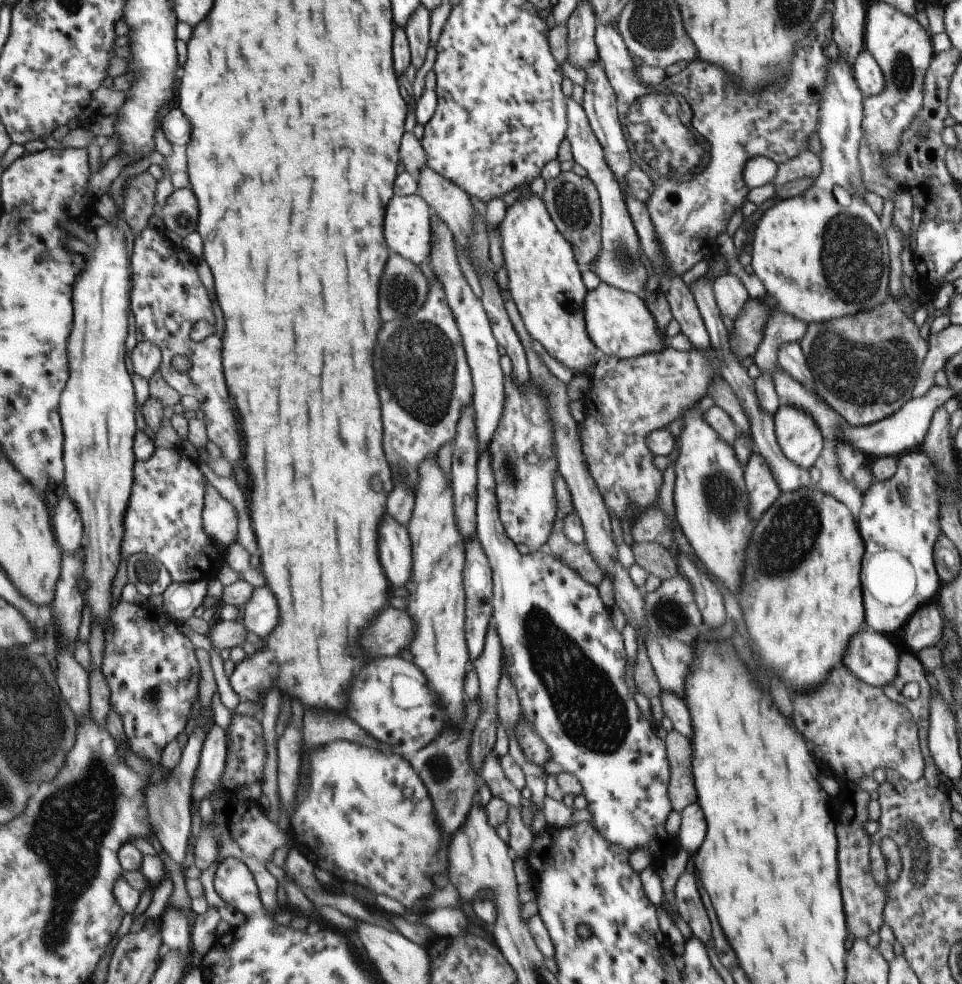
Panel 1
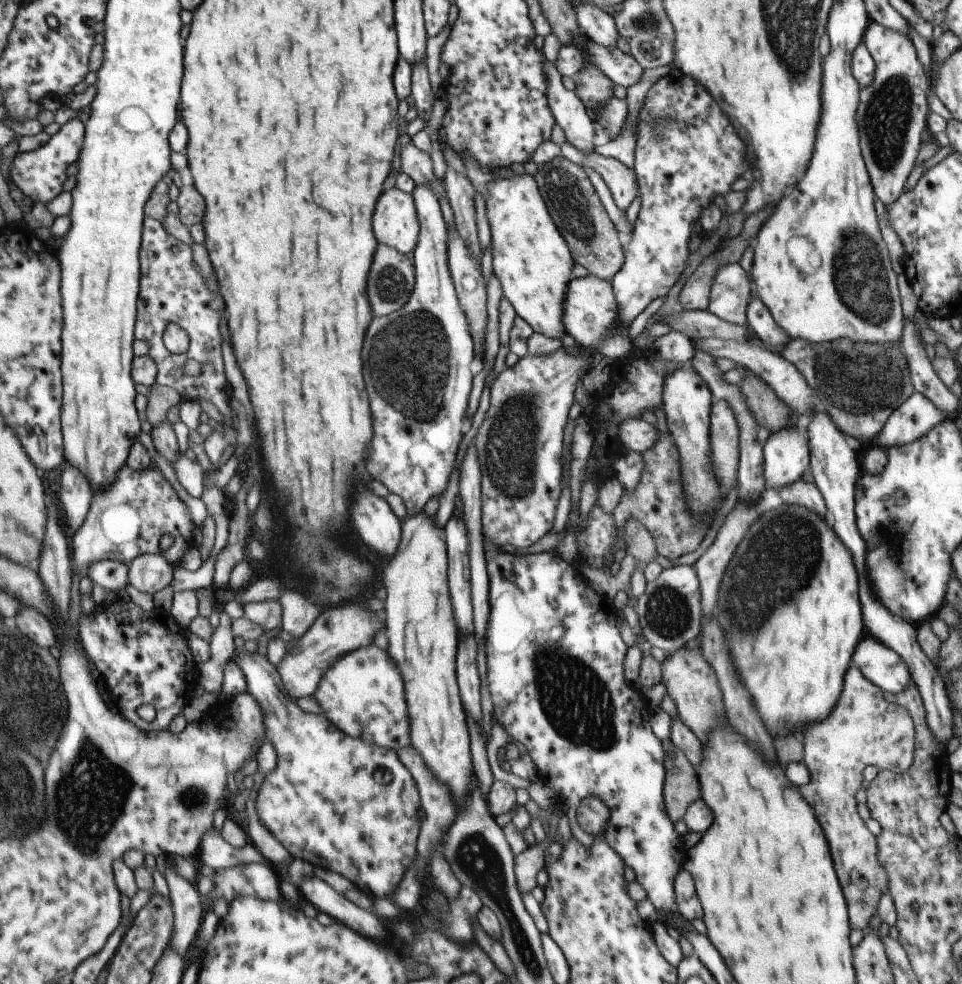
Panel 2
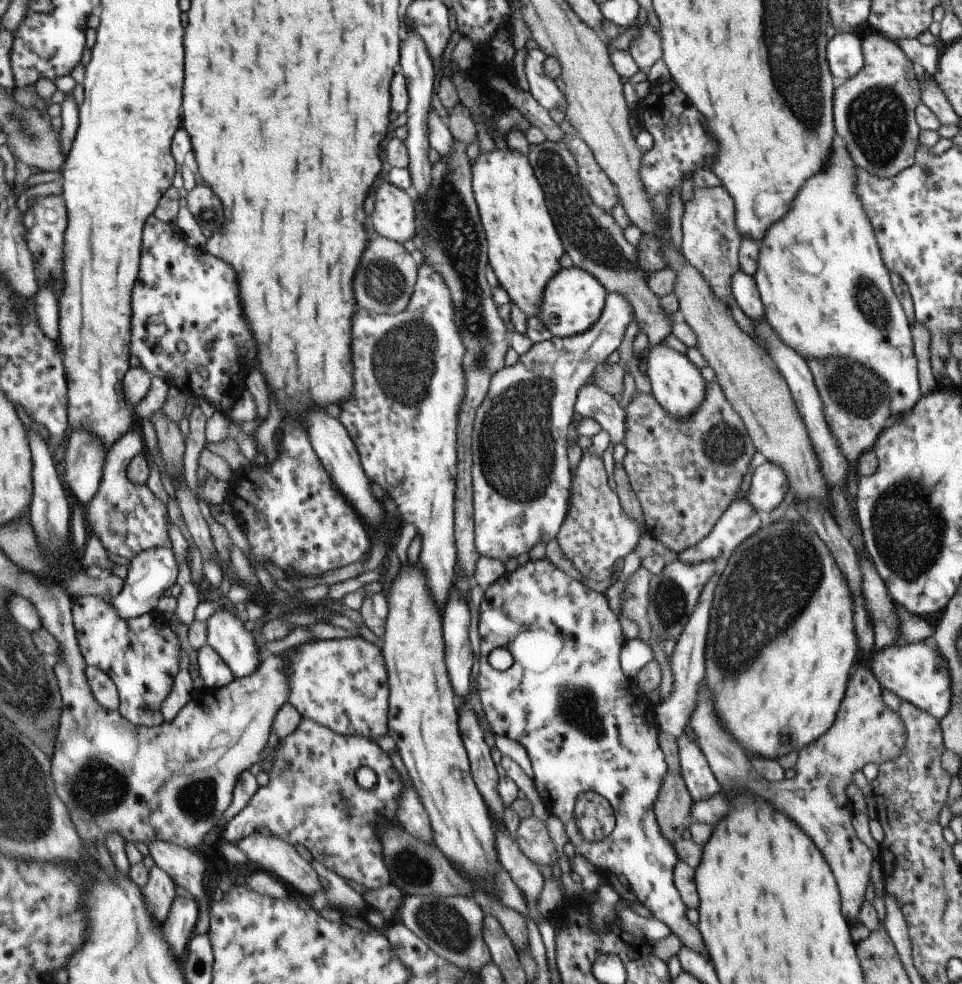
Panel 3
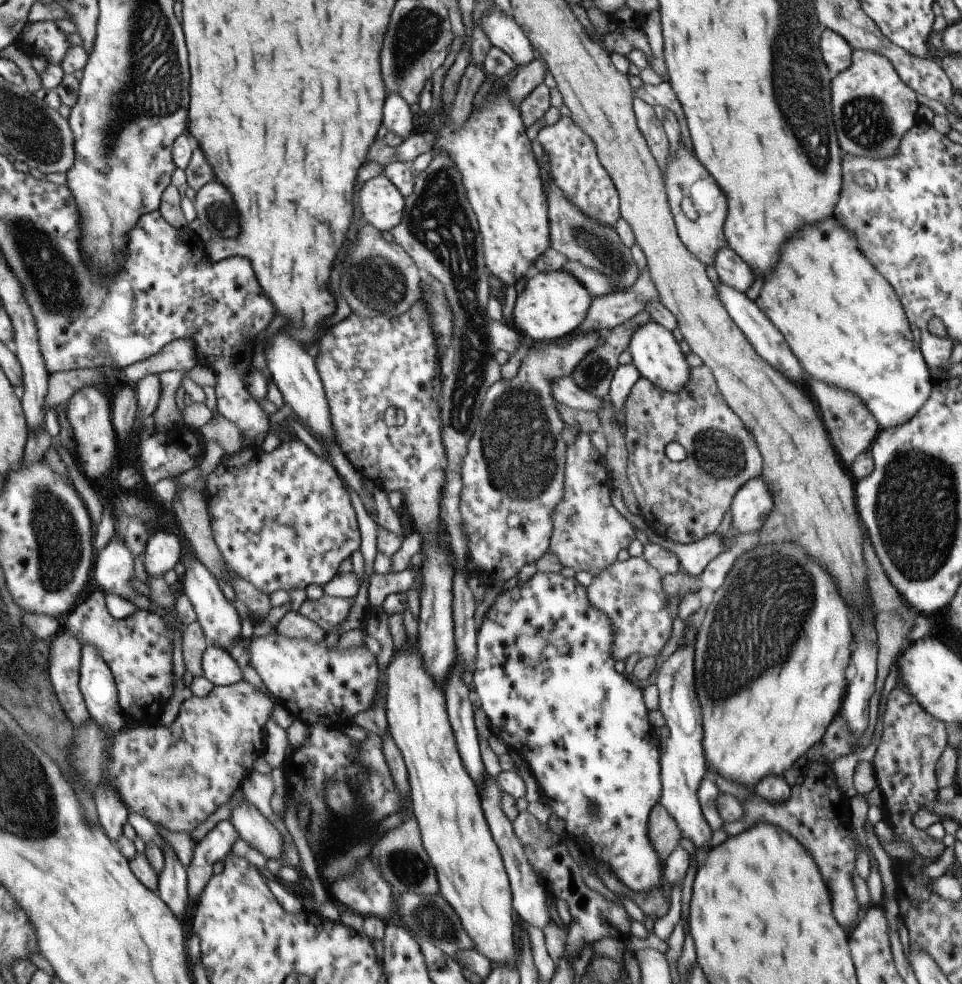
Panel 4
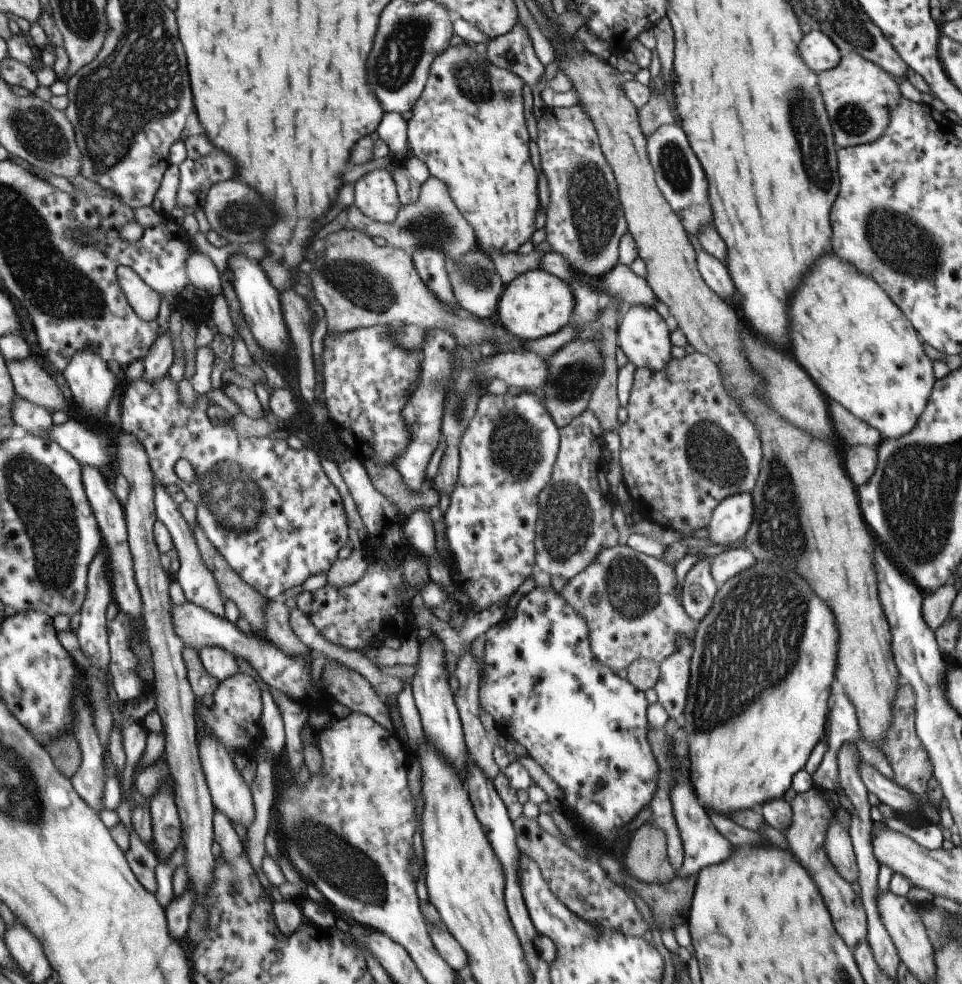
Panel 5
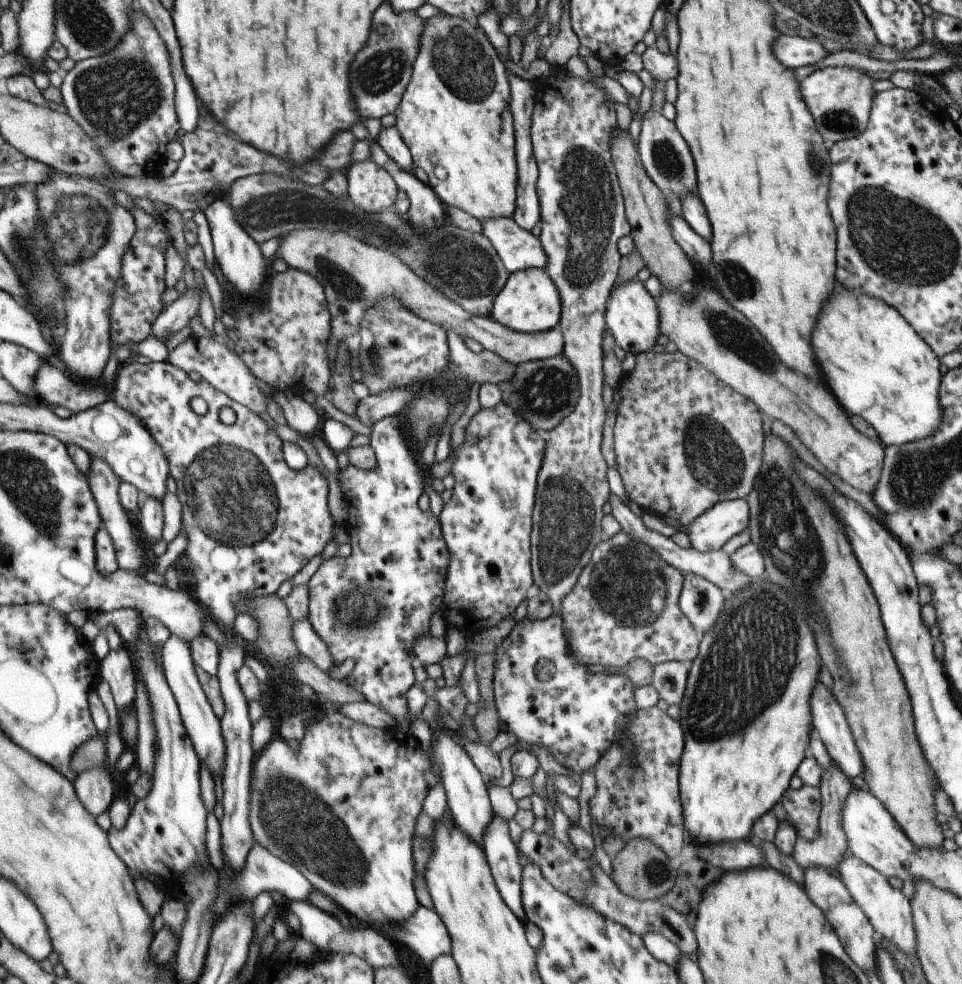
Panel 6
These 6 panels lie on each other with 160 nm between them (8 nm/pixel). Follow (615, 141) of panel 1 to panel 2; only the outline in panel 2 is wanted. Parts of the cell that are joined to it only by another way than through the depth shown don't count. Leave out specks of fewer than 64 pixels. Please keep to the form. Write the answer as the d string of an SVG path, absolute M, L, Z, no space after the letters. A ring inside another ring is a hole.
M609 97L604 103L592 108L594 122L607 135L609 140L617 137L625 126L627 106L624 99Z

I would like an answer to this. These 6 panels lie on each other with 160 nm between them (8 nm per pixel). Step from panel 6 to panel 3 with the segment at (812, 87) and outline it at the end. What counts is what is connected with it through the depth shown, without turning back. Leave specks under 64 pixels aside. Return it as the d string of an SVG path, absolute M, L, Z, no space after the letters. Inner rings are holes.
M866 30L861 35L860 42L861 56L863 56L861 70L855 76L843 80L832 93L834 130L839 136L838 142L847 150L855 166L877 178L891 178L897 172L915 164L914 157L920 129L914 118L914 109L921 101L915 78L916 67L904 56L896 42L880 34Z

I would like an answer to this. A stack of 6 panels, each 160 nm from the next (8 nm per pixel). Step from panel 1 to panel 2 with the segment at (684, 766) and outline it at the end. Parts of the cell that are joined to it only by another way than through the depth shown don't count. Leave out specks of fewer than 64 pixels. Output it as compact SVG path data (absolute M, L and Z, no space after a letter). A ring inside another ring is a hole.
M666 736L661 737L660 741L664 748L664 808L671 822L674 822L682 818L688 804L699 798L698 780L696 770L684 752Z

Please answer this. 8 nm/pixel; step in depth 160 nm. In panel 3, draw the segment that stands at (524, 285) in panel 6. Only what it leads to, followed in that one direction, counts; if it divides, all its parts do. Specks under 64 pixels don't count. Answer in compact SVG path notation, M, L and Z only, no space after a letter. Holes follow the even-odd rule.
M563 268L548 280L539 307L538 318L553 337L570 337L585 332L600 317L606 290L588 272L579 268Z

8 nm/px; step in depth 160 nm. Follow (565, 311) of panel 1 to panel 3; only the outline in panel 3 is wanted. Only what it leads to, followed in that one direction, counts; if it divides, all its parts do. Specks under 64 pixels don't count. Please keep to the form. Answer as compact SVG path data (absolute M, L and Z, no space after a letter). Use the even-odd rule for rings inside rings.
M505 146L504 150L493 148L485 153L478 152L472 164L469 163L473 200L486 237L486 258L494 272L498 285L505 290L510 302L526 317L539 314L542 292L557 272L563 246L557 237L549 212L545 207L545 194L533 175L527 156Z

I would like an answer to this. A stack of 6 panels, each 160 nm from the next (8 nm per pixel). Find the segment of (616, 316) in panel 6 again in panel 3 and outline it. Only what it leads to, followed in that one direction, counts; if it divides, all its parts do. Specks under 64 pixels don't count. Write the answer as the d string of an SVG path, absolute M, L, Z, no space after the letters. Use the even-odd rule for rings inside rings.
M661 343L652 347L646 354L642 372L649 380L651 395L657 404L675 420L688 419L704 399L706 382L700 370L685 357Z

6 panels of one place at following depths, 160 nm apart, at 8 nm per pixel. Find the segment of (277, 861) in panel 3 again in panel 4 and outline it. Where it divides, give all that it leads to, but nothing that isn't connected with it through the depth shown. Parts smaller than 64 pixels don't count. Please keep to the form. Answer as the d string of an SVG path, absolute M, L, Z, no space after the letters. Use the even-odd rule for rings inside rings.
M253 805L236 807L228 819L236 828L238 837L257 849L261 856L267 860L282 856L284 838Z

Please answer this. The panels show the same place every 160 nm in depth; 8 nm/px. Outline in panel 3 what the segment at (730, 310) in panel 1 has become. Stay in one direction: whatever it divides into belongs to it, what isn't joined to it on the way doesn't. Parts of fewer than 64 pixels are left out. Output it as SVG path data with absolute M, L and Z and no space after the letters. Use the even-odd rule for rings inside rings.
M714 186L709 188L693 188L691 199L683 203L681 214L681 246L683 258L698 270L705 279L713 296L727 308L733 304L734 298L730 289L731 277L737 273L738 249L742 238L735 230L733 222L733 200L725 192L725 188Z

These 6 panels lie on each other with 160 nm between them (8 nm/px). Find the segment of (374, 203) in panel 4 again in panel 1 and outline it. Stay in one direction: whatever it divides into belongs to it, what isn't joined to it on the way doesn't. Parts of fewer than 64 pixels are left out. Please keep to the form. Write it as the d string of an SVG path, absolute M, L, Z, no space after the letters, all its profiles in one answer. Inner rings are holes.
M419 194L393 196L387 204L385 220L383 220L383 238L387 242L389 252L403 256L417 266L422 262L427 263L432 242L430 213L431 208Z

